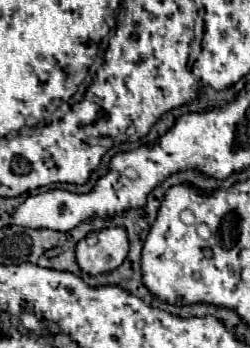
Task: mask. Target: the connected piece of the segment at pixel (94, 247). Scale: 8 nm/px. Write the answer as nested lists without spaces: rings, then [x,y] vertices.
[[[111,226],[87,234],[77,246],[77,262],[87,274],[109,272],[117,268],[129,252],[127,230]]]

